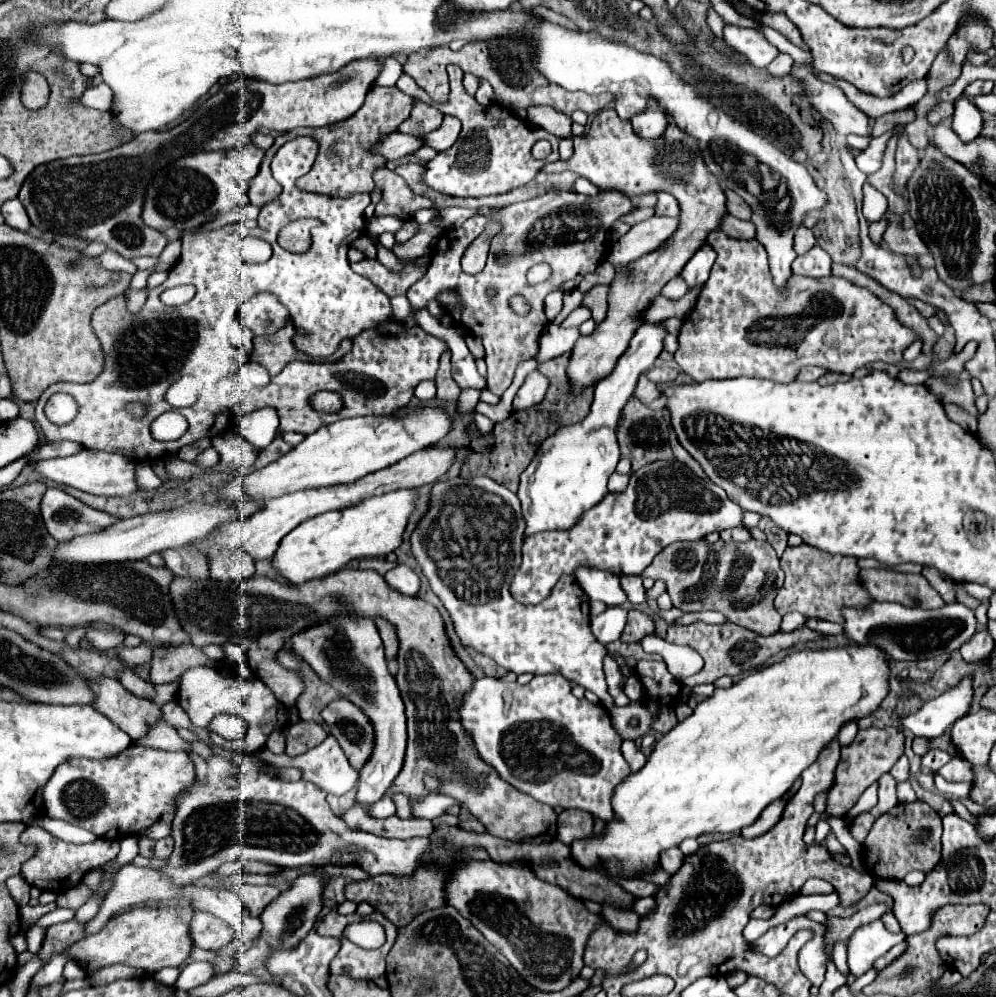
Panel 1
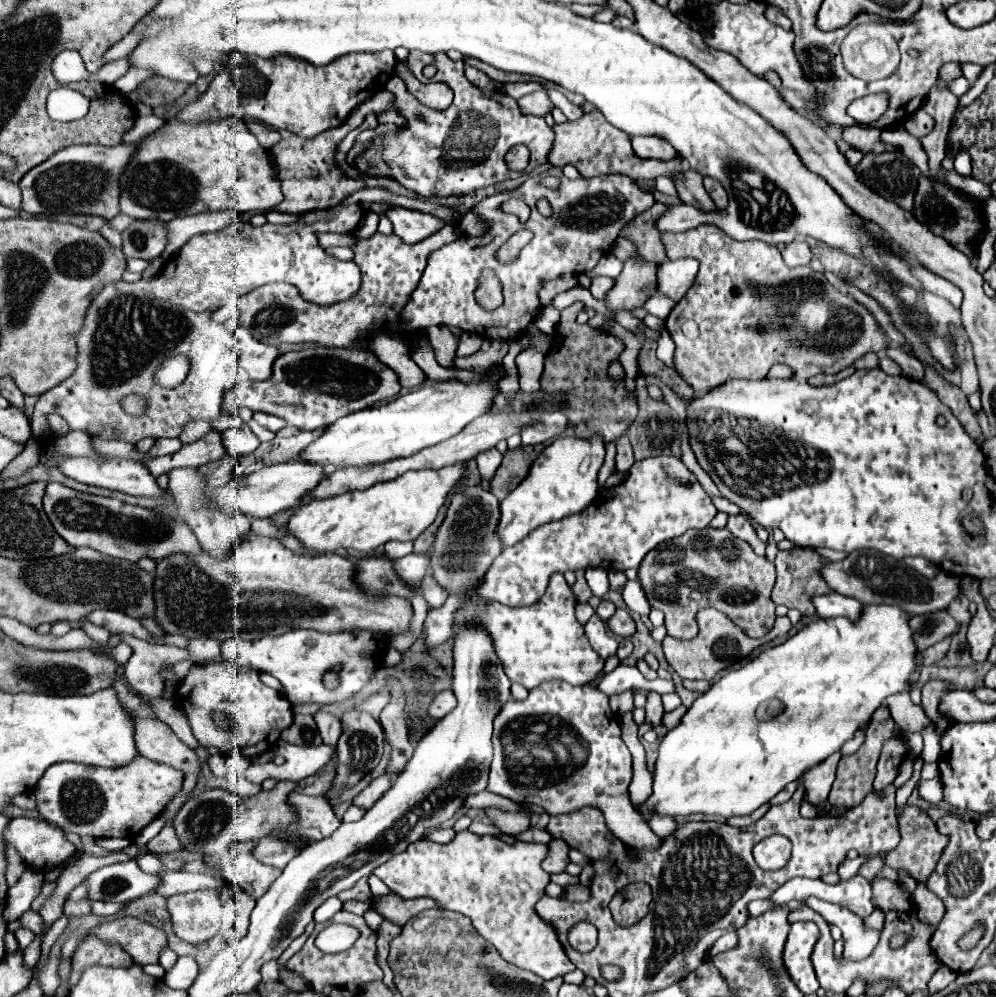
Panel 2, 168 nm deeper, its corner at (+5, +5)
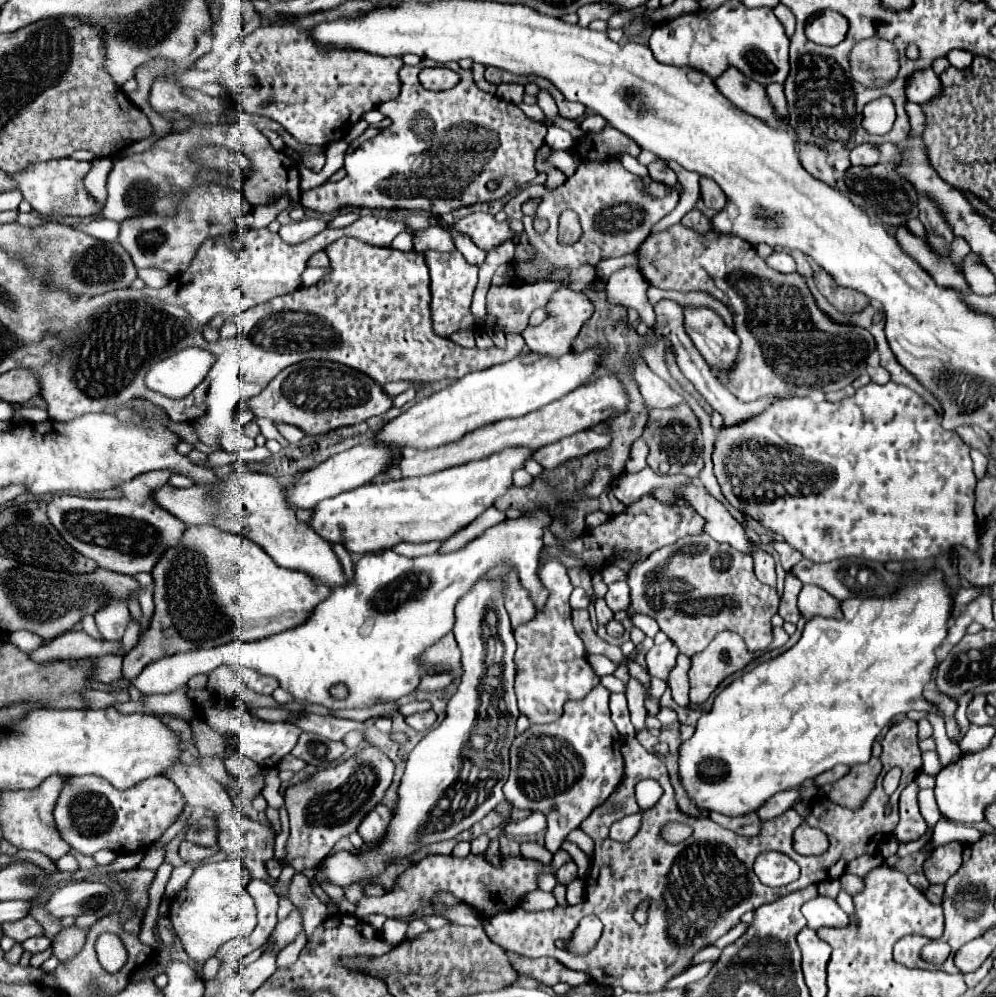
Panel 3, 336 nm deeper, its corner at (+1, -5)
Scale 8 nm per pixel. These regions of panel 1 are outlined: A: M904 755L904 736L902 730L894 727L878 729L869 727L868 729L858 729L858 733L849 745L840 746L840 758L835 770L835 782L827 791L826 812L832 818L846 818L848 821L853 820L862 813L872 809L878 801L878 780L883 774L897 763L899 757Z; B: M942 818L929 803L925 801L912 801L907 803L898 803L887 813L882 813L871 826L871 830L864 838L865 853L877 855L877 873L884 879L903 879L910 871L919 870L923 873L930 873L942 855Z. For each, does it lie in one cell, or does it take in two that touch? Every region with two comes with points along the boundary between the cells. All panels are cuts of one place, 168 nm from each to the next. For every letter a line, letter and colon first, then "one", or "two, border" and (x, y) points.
A: two, border (877, 781), (874, 781), (860, 795), (844, 814), (845, 817)
B: one

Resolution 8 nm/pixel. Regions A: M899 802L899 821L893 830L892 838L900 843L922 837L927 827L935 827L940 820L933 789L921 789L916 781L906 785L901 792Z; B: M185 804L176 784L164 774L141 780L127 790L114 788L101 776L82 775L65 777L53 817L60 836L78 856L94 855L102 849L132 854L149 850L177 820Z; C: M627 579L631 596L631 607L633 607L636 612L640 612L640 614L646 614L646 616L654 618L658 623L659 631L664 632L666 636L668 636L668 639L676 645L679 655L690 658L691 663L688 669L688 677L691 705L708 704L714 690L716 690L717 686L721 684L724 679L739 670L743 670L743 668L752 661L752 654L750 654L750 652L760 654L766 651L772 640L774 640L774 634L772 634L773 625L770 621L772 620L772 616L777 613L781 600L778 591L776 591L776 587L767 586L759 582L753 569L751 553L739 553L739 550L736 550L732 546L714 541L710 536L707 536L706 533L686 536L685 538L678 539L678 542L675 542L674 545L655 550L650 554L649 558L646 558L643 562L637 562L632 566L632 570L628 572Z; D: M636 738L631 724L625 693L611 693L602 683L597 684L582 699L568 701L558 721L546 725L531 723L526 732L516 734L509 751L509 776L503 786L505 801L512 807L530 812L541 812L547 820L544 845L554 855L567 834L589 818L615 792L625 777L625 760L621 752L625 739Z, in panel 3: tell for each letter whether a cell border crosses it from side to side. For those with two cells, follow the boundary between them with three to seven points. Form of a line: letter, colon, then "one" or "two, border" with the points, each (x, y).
A: two, border (921, 789), (917, 792), (917, 804), (919, 813), (927, 826)
B: one
C: two, border (749, 652), (742, 638), (737, 633), (724, 629), (718, 631), (706, 647), (690, 658)
D: two, border (611, 693), (608, 697), (610, 718), (617, 732), (624, 739)

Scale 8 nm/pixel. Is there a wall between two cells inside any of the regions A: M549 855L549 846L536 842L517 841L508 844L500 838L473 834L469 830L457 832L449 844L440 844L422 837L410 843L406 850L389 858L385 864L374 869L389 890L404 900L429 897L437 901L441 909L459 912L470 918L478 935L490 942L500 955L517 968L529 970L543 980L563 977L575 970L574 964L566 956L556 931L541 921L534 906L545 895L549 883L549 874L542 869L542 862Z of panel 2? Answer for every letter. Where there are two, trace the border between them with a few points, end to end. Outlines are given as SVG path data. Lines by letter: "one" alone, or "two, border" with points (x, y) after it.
A: one

